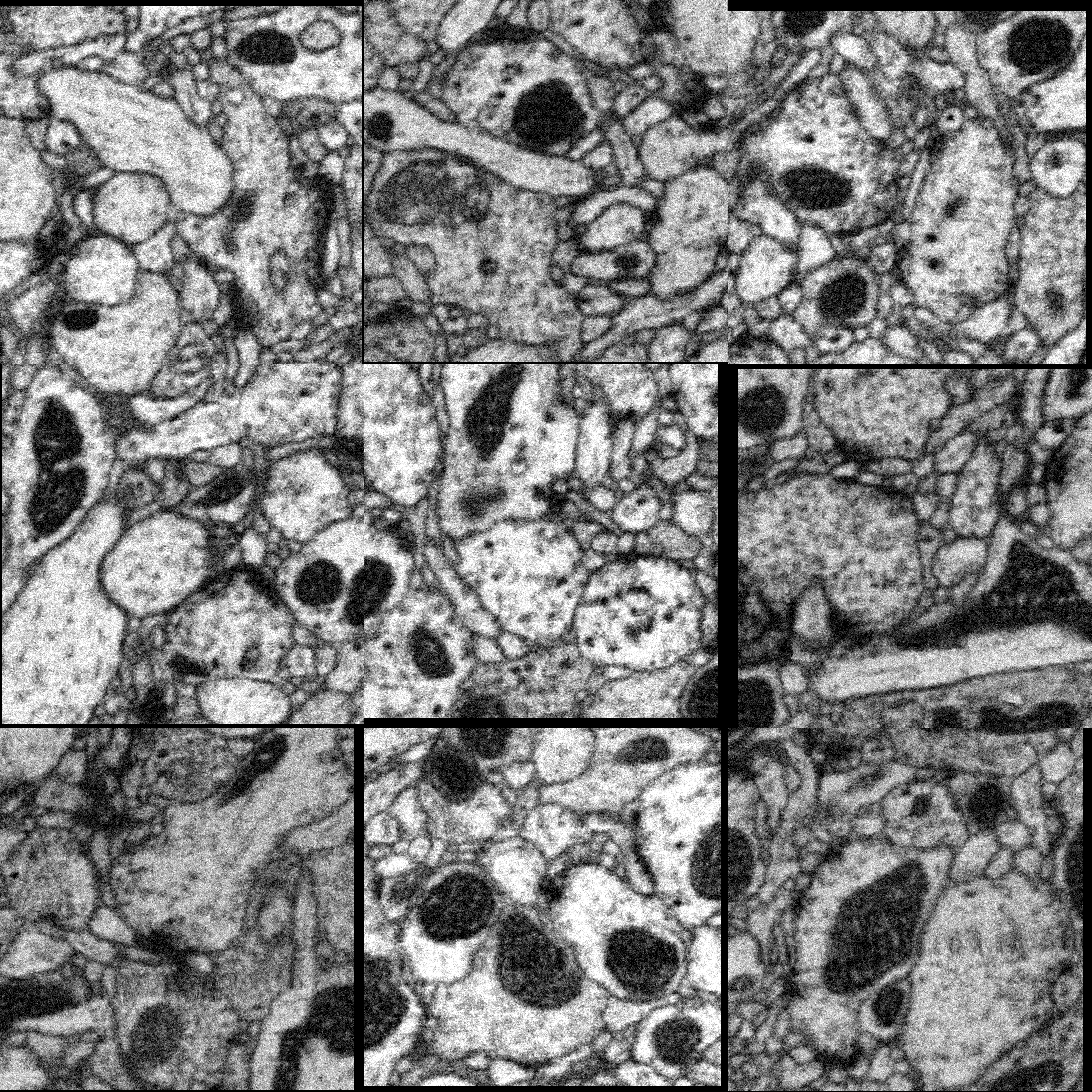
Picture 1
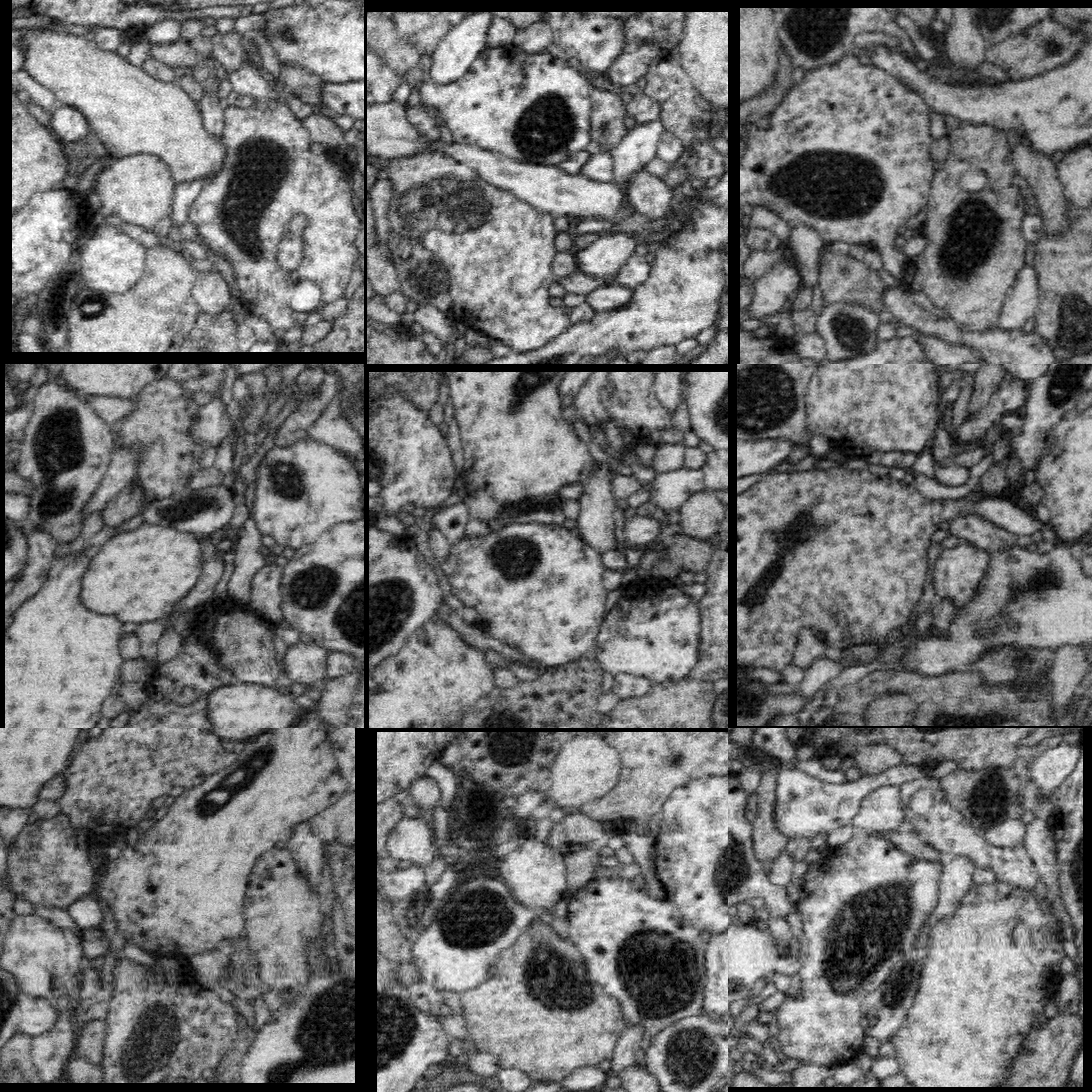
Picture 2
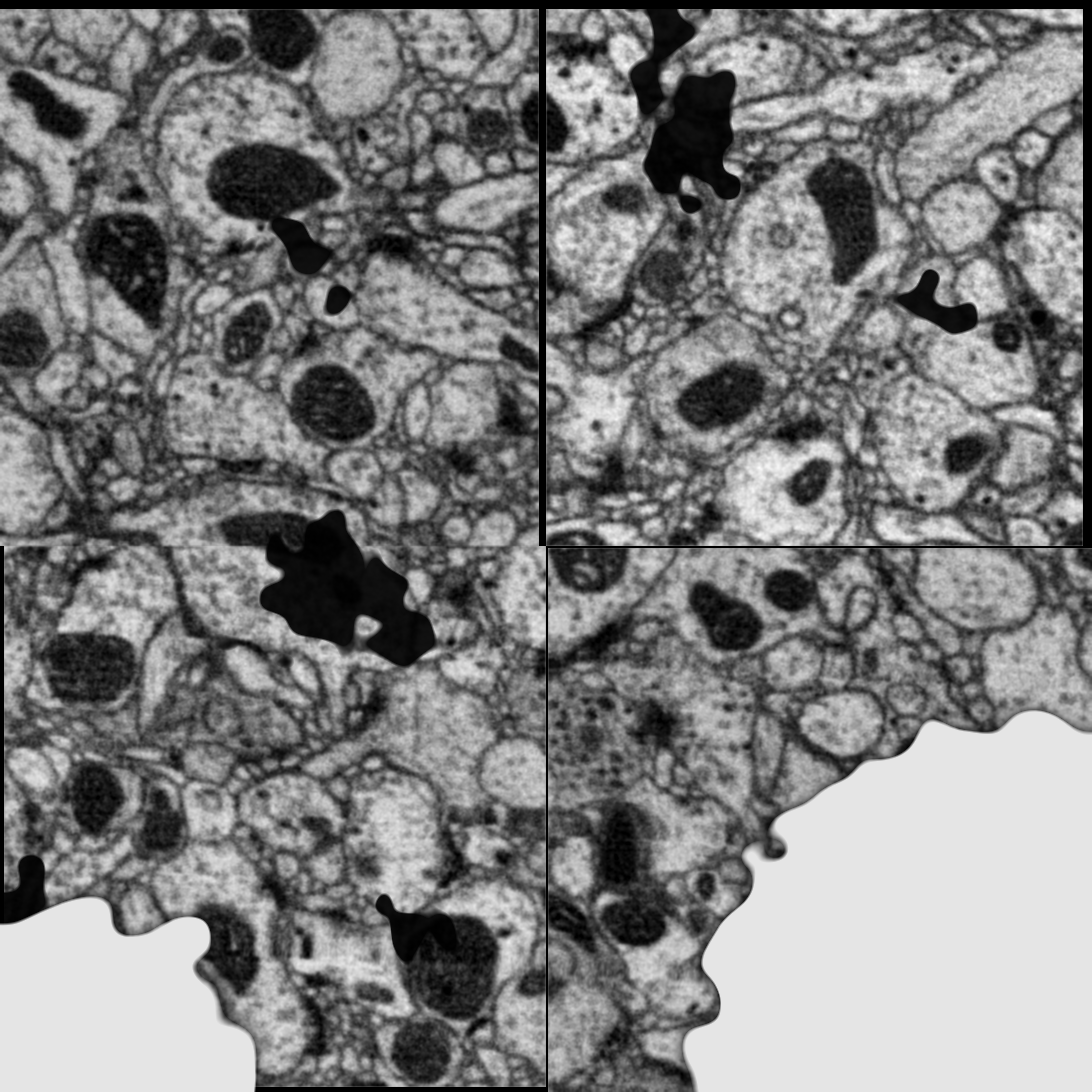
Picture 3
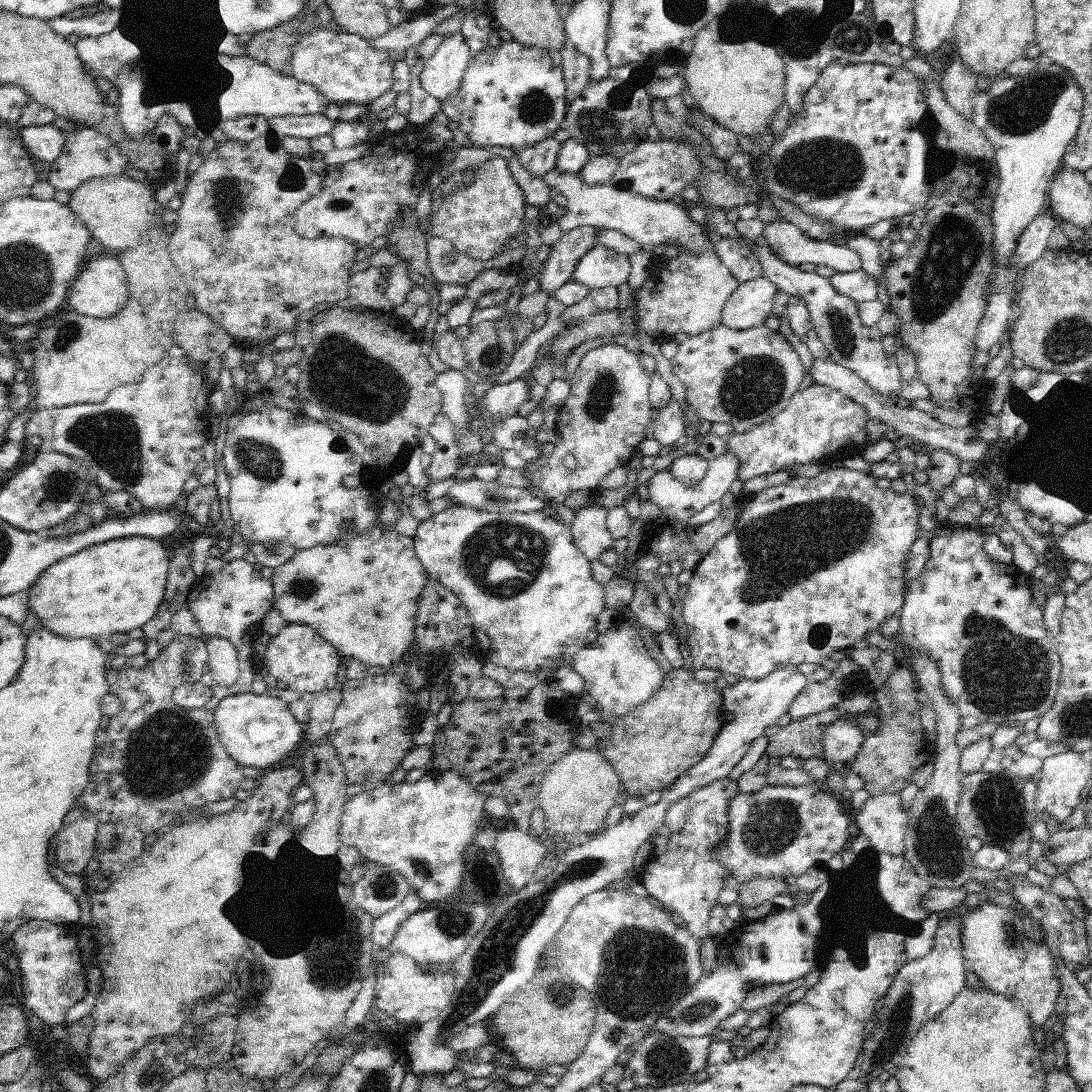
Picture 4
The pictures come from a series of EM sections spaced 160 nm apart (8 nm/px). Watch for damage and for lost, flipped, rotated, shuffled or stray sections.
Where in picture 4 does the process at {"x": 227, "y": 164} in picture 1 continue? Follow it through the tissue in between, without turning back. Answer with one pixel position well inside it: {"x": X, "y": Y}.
{"x": 24, "y": 52}

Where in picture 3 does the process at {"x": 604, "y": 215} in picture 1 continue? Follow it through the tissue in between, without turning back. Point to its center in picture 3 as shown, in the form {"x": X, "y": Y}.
{"x": 484, "y": 268}

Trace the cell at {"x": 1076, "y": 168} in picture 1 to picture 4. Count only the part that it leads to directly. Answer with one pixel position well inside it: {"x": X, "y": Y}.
{"x": 1072, "y": 199}

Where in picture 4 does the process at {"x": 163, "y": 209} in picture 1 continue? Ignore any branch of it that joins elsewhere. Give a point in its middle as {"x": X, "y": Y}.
{"x": 117, "y": 210}

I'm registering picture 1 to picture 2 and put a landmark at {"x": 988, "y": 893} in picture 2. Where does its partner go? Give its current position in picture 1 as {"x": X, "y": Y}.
{"x": 988, "y": 898}

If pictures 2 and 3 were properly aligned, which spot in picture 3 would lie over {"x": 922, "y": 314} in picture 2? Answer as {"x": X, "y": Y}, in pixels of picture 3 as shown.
{"x": 173, "y": 316}

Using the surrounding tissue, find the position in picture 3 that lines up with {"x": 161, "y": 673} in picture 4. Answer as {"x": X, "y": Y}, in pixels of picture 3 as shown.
{"x": 932, "y": 675}

